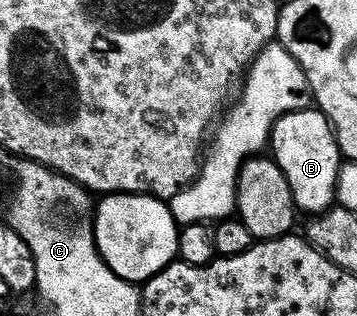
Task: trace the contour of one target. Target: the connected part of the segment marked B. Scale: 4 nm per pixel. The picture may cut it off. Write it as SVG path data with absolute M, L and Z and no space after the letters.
M312 105L277 117L271 130L269 151L275 164L285 173L293 201L300 212L326 211L336 202L341 156L335 140L335 128L318 107Z

